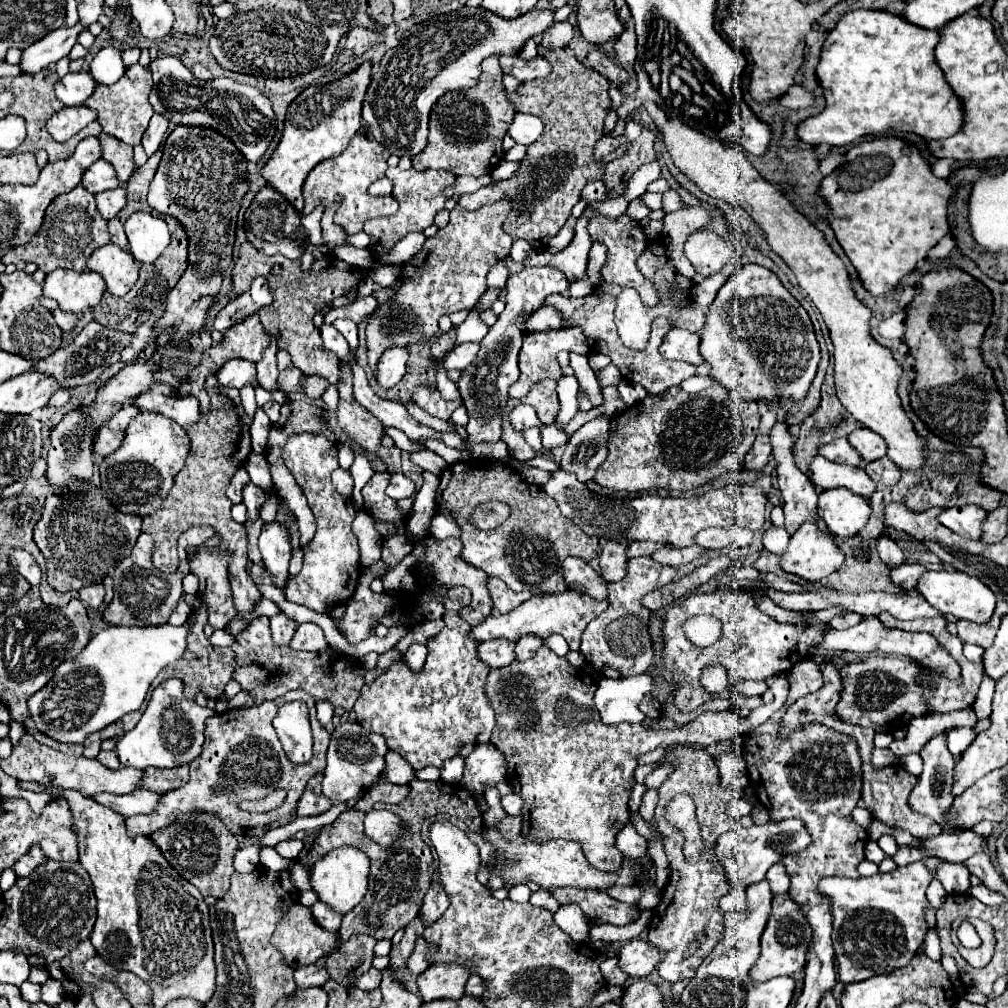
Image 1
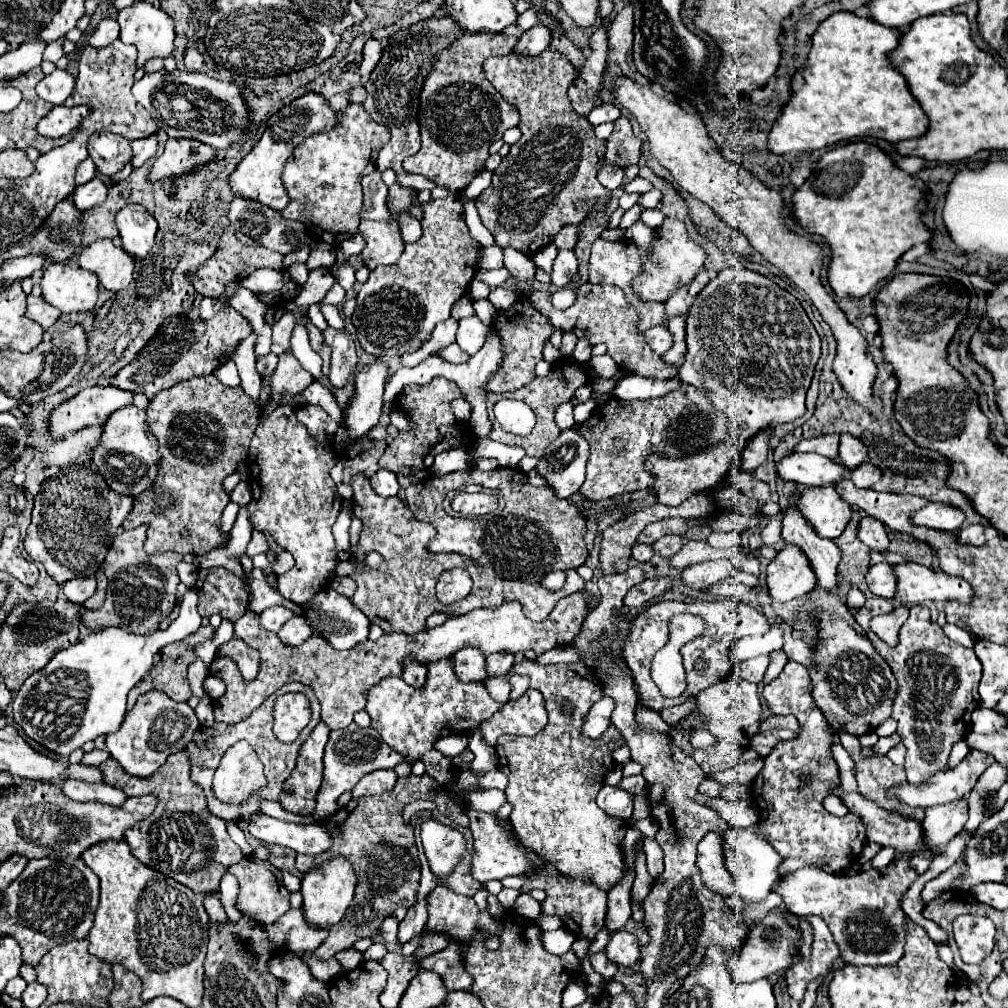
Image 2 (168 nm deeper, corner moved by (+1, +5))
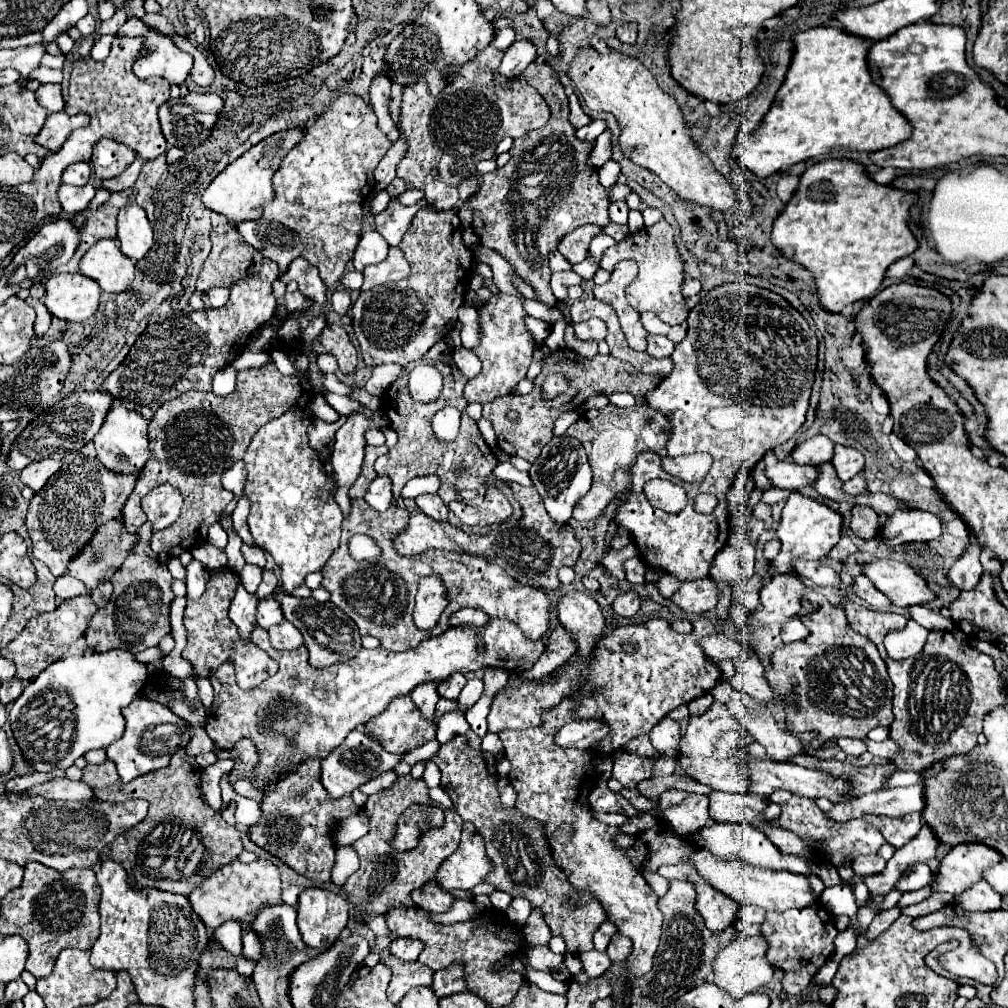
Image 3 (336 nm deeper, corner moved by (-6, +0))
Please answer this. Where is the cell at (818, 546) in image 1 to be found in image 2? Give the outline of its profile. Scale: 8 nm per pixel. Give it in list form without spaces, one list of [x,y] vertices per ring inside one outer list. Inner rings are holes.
[[[786,545],[766,569],[768,593],[776,603],[804,597],[816,587],[816,577],[808,559],[796,545]]]

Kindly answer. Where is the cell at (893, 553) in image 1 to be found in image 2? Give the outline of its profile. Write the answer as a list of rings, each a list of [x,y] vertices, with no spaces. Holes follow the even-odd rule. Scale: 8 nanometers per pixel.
[[[864,515],[858,523],[858,539],[862,543],[870,545],[872,549],[878,549],[878,551],[888,549],[888,545],[890,545],[890,539],[886,535],[884,525],[880,521],[876,521],[874,517],[868,517],[868,515]]]

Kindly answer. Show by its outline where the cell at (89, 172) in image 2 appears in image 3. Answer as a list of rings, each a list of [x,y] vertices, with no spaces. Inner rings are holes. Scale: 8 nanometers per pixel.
[[[77,162],[77,164],[71,164],[63,172],[63,182],[71,184],[71,186],[83,186],[89,182],[89,176],[91,176],[89,162]]]

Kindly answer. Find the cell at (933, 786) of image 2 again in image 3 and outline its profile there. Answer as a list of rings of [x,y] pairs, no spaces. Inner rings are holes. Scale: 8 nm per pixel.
[[[915,784],[915,786],[907,786],[907,788],[889,788],[889,790],[877,790],[871,794],[863,794],[859,798],[851,798],[845,804],[835,804],[831,814],[827,814],[831,820],[837,822],[847,822],[853,818],[861,818],[863,814],[885,814],[885,816],[905,816],[911,812],[923,812],[925,806],[925,786]]]

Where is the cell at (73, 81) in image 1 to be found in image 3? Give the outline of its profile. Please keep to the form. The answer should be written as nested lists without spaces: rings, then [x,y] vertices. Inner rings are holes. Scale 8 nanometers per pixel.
[[[41,84],[37,88],[37,102],[49,112],[61,112],[65,108],[65,100],[61,96],[61,84]]]

